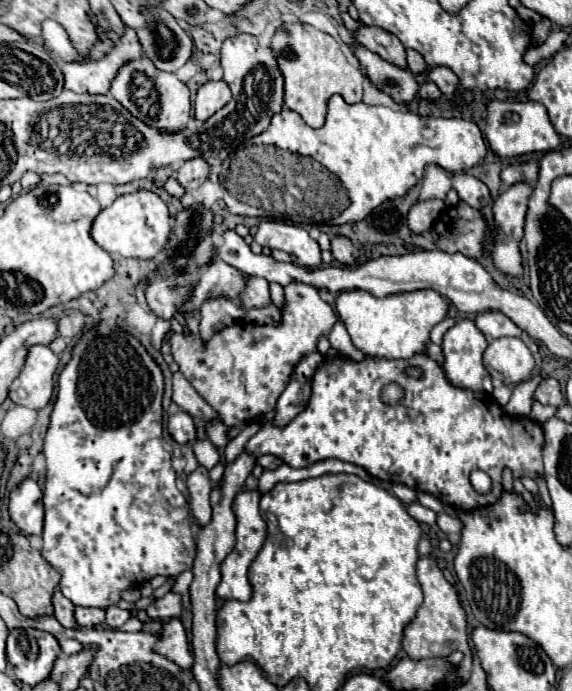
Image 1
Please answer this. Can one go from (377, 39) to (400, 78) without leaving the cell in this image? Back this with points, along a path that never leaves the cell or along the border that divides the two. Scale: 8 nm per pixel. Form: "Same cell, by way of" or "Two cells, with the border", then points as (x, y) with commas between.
Two cells, with the border (356, 42), (362, 43), (365, 47), (369, 48), (369, 51), (374, 51), (385, 61), (397, 64), (399, 67), (408, 68)

